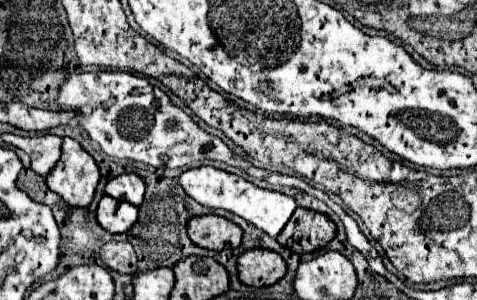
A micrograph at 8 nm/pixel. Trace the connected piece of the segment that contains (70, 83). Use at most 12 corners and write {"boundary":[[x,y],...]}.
{"boundary":[[130,72],[71,74],[59,104],[109,156],[225,162],[225,142]]}

